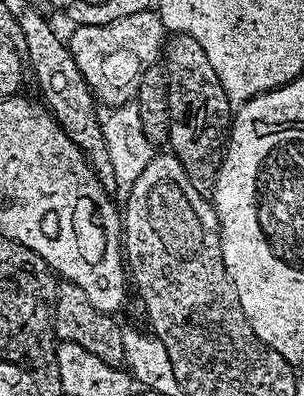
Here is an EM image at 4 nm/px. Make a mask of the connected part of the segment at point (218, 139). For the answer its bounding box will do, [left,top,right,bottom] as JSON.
[162,33,233,199]

